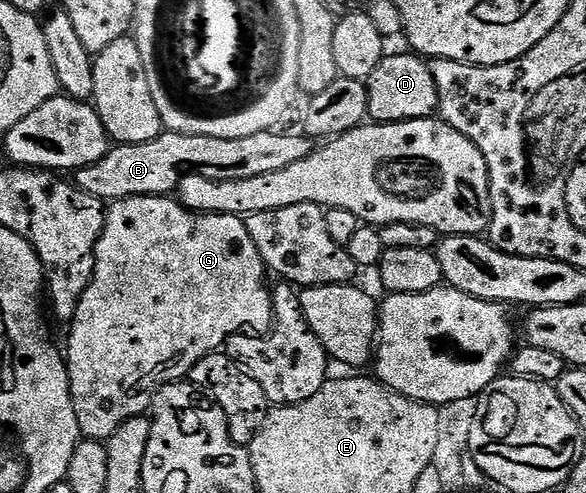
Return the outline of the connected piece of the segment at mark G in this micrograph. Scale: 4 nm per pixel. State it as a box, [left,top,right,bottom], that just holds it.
[67,196,275,441]

